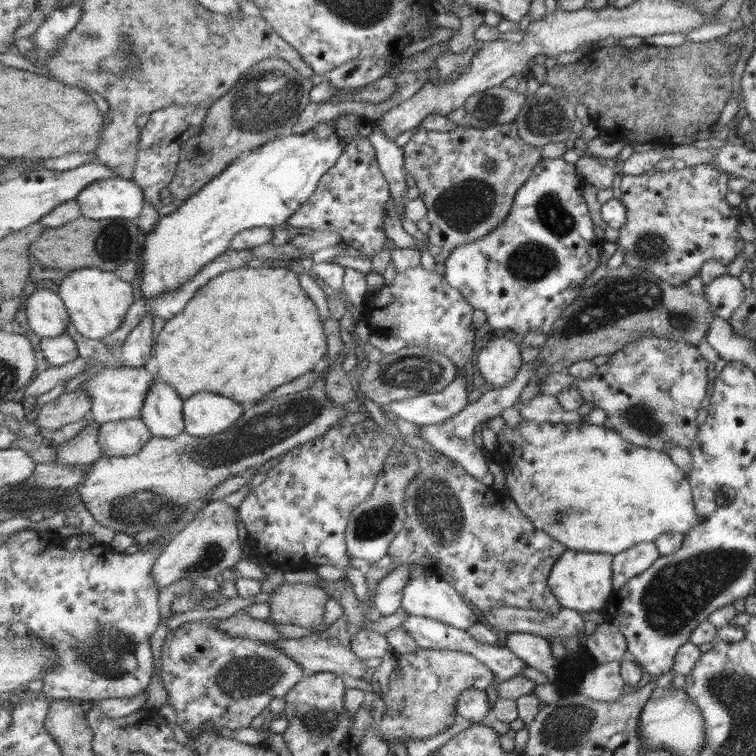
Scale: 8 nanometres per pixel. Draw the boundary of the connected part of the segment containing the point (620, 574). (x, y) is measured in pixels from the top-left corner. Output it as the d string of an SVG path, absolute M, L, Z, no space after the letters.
M640 542L611 557L611 588L621 588L632 576L641 574L658 557L652 542Z

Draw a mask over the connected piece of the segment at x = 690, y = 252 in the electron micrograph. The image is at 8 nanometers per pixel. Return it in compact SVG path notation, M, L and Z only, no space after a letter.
M711 163L685 166L683 169L656 171L654 168L644 174L624 175L619 184L619 200L625 207L625 222L618 229L615 244L623 248L622 264L631 268L650 272L653 276L671 285L684 285L691 276L699 274L705 260L715 260L727 265L741 254L745 243L737 233L737 223L743 214L737 207L729 207L725 201L729 175L721 173Z

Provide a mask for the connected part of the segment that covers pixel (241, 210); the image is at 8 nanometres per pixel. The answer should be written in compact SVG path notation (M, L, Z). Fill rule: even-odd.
M329 120L315 125L306 133L297 135L291 133L271 139L231 163L220 176L213 178L201 191L179 203L179 207L172 213L159 218L153 230L146 234L139 272L142 277L140 282L142 297L156 298L164 292L178 290L186 282L191 282L203 268L231 248L232 240L238 232L260 226L283 228L285 220L289 220L290 216L314 195L323 176L338 163L343 151L344 142L336 133L334 122Z

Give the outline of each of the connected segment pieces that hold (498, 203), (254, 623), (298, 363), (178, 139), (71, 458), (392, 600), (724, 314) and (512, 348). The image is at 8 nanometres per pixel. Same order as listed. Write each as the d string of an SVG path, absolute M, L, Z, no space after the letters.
M515 123L495 125L487 130L464 125L449 132L420 127L403 149L404 171L412 175L421 198L427 203L426 219L431 223L427 234L428 252L435 262L444 264L456 248L487 236L510 215L519 189L527 184L533 168L542 160L540 147L527 144Z
M244 610L231 615L228 619L221 619L218 628L231 636L248 638L249 640L261 640L274 643L276 640L285 639L276 629L274 622L266 619L252 618Z
M239 267L233 270L227 270L219 276L210 280L204 287L198 290L198 293L187 303L186 309L182 313L176 314L172 319L165 322L161 332L155 340L154 346L155 371L159 379L173 386L175 391L187 401L189 398L201 392L213 392L217 395L235 400L246 406L259 402L260 398L267 396L269 392L275 390L278 386L283 386L303 376L313 369L319 367L325 360L327 355L327 336L325 336L325 328L323 328L322 316L315 301L305 292L299 278L299 271L291 267Z
M172 104L151 114L151 120L142 128L138 163L136 164L133 180L144 190L145 197L151 204L161 200L161 190L167 189L173 182L178 170L182 144L191 137L201 134L209 106L181 106Z
M93 419L79 437L73 438L67 444L60 444L57 462L69 466L84 466L84 464L90 466L97 460L105 458L105 453L101 449L101 425Z
M401 563L380 580L374 594L374 604L382 616L391 616L402 607L404 588L410 581L410 576L408 564Z
M727 274L720 275L707 283L702 288L702 295L712 307L714 316L727 321L731 312L743 302L745 290L737 277Z
M510 335L490 339L479 346L475 359L481 376L493 389L509 386L523 364L519 345L511 341Z

